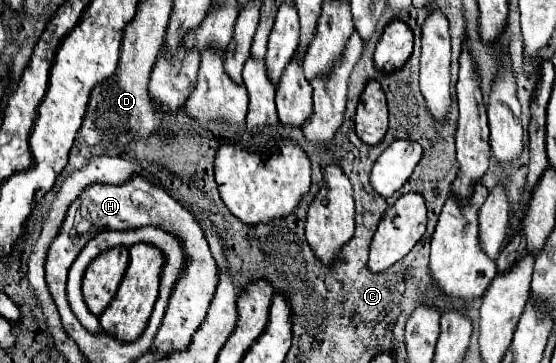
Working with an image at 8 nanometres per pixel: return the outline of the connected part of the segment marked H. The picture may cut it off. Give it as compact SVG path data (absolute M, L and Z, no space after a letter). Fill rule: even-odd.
M133 175L123 185L105 185L105 183L93 183L83 189L83 193L69 205L69 211L65 215L65 221L49 245L47 261L45 261L45 277L49 291L57 303L63 327L77 327L77 317L69 307L65 283L67 283L67 271L75 257L81 253L85 243L91 239L91 233L103 231L103 229L115 229L115 231L127 231L127 229L139 229L145 225L157 225L165 229L167 233L183 239L183 251L187 257L187 269L183 273L183 279L199 279L199 325L205 319L205 313L211 305L215 287L217 287L217 263L209 251L209 245L205 241L205 235L199 227L199 223L193 219L193 215L183 209L163 187L155 185L151 179L143 175Z

